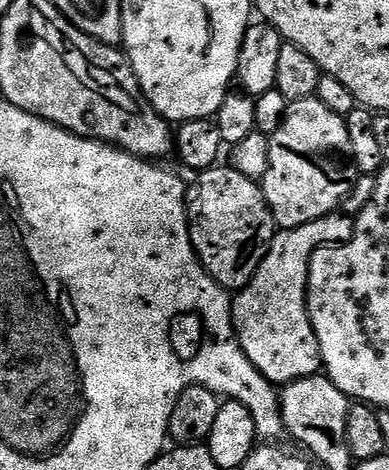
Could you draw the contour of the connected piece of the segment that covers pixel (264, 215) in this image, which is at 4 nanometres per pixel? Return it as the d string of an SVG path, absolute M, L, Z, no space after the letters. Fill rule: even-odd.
M216 164L211 169L202 171L196 178L199 179L187 186L187 227L195 254L217 285L228 292L244 290L251 283L252 276L257 272L277 233L275 217L265 200L262 185L232 170L227 164Z

